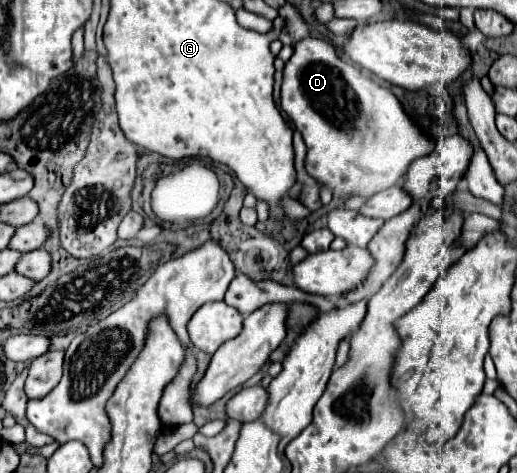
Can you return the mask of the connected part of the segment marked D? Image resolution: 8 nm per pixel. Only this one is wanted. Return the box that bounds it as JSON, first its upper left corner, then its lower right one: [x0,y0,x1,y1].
[281,36,435,198]

